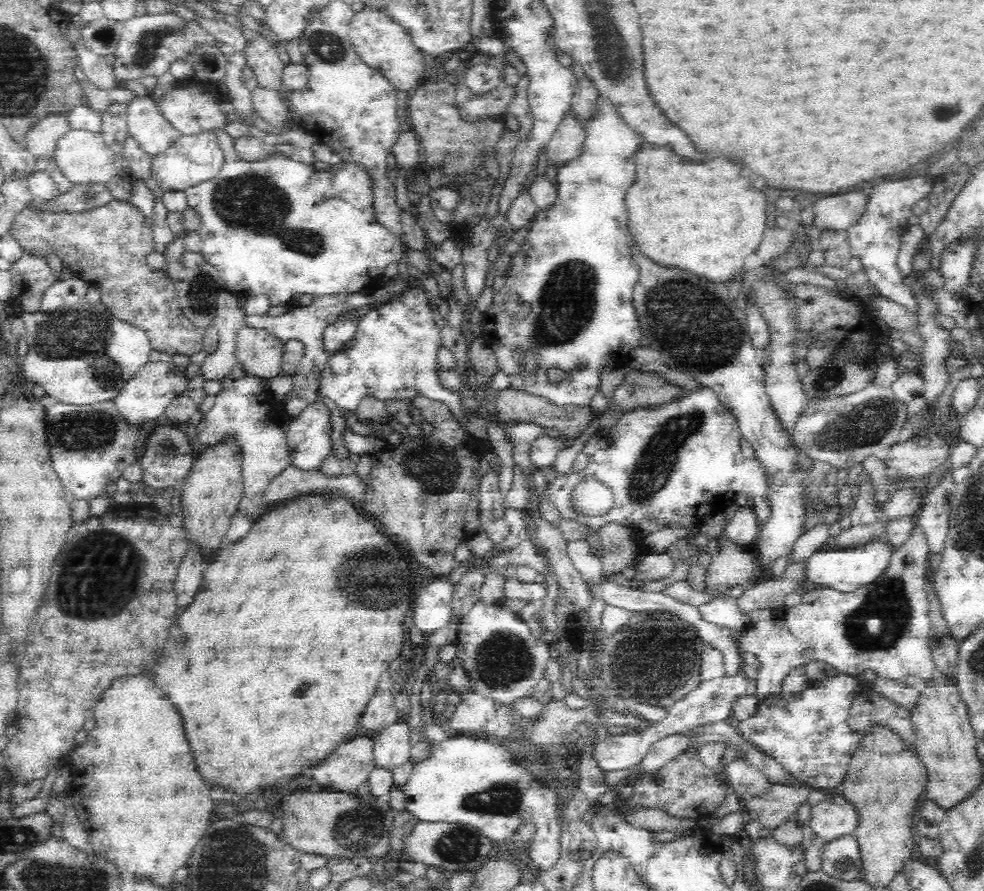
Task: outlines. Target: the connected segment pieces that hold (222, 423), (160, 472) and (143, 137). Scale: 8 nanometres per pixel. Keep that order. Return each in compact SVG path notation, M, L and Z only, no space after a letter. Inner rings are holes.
M250 376L228 380L224 384L224 388L215 396L213 408L206 411L203 419L196 427L198 440L204 446L216 442L222 434L235 431L243 455L241 462L243 488L245 489L245 496L252 503L258 503L264 496L267 486L272 482L272 478L290 466L285 432L270 422L272 406L271 408L260 408L260 400L266 398L264 390L266 391L267 387L262 386L260 381L256 381Z
M158 425L147 438L147 445L143 451L144 453L139 458L144 471L142 484L158 489L163 494L166 488L175 488L181 485L192 468L192 450L187 436L174 425Z
M136 96L129 102L127 134L152 158L170 148L181 137L151 96Z

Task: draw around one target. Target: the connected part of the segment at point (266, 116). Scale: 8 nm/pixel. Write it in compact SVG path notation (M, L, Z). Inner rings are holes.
M258 86L251 90L257 114L271 126L282 127L290 115L288 103L282 100L279 90Z

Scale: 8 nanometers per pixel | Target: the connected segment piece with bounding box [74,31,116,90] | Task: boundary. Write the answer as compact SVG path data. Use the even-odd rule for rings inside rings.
M81 31L74 50L77 54L79 66L89 83L96 85L98 89L109 90L116 87L111 60L94 52L89 46L89 42L85 40L85 36L81 34Z

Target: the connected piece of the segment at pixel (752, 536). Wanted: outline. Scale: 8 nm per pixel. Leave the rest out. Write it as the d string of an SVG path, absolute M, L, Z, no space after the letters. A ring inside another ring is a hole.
M749 500L745 506L740 506L727 522L725 536L741 547L751 548L762 532L762 527Z

